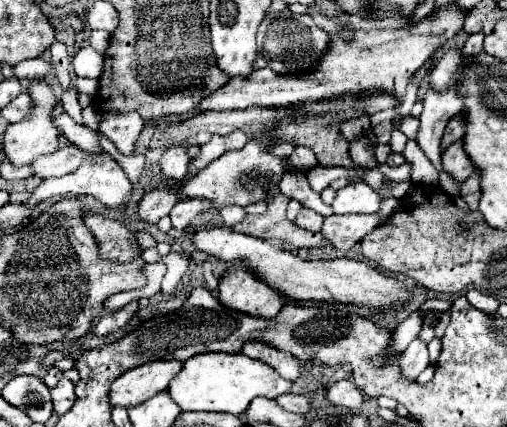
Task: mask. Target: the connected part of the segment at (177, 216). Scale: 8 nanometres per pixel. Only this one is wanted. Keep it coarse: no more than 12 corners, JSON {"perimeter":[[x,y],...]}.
{"perimeter":[[184,198],[170,212],[172,226],[184,230],[204,204]]}

